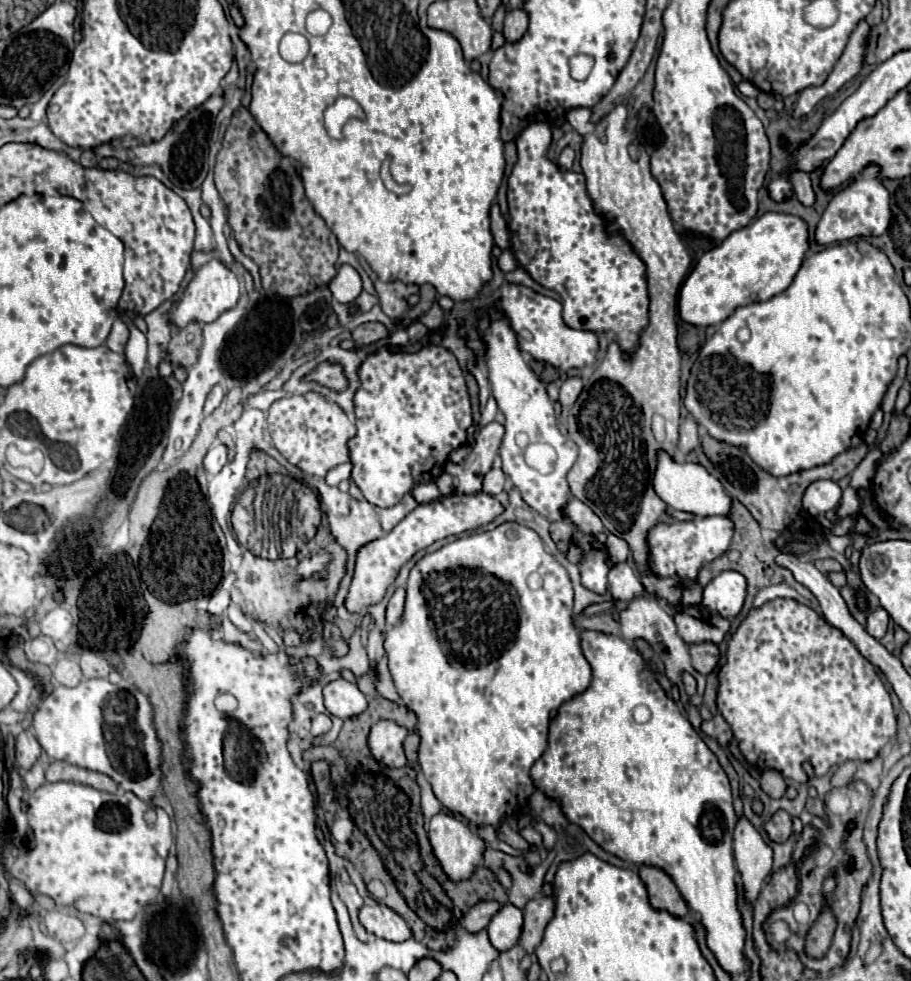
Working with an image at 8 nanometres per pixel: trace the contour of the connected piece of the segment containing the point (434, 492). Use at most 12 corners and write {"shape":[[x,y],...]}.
{"shape":[[433,481],[411,489],[417,503],[429,503],[441,497]]}

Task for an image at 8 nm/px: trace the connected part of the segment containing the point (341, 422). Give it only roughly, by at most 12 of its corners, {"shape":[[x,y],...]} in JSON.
{"shape":[[317,393],[269,409],[275,449],[309,475],[349,461],[357,429]]}

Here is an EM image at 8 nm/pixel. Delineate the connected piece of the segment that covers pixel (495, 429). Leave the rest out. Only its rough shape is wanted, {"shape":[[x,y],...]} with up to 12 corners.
{"shape":[[493,421],[477,433],[471,453],[445,471],[459,493],[477,493],[491,469],[503,425]]}

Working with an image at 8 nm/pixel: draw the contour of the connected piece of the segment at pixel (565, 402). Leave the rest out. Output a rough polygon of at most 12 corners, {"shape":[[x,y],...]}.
{"shape":[[579,377],[561,385],[559,403],[571,407],[583,391]]}

